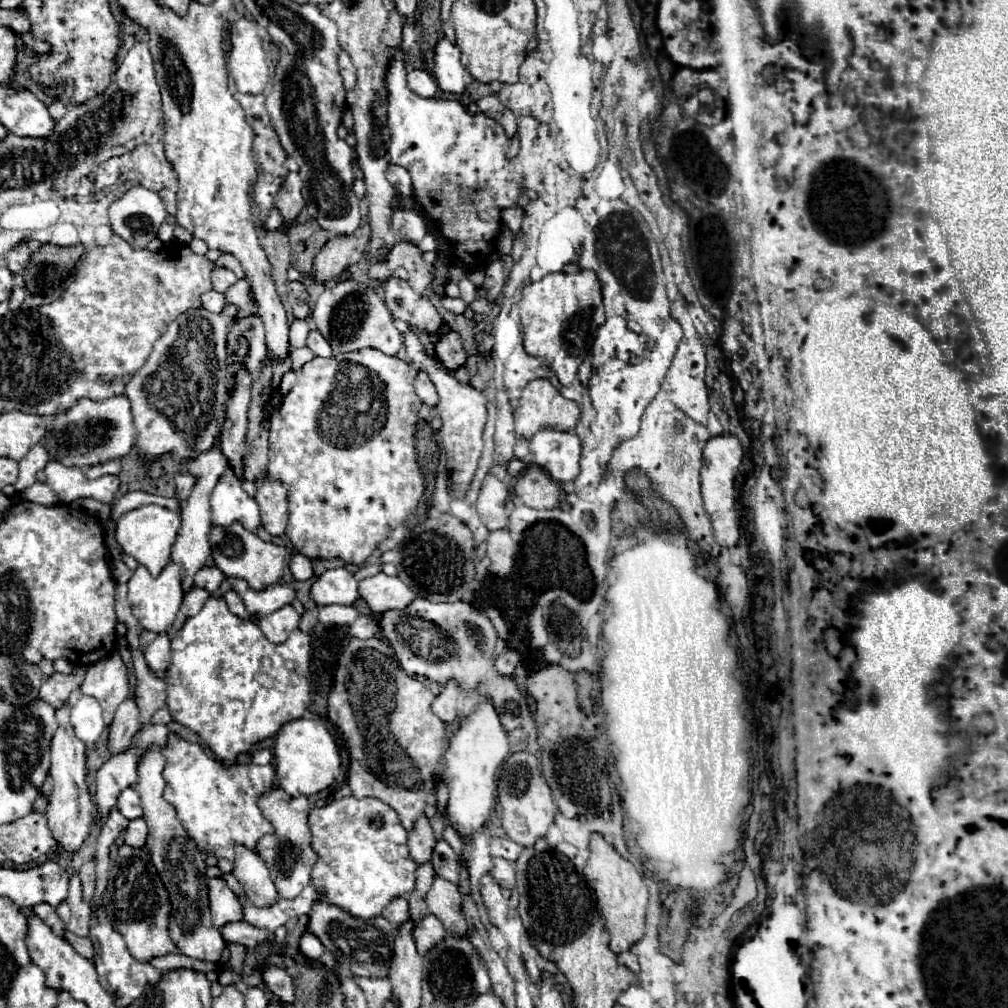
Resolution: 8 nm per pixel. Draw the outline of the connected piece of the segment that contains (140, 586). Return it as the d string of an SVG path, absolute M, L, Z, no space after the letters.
M170 562L160 576L150 576L150 572L144 568L144 566L138 566L138 570L132 574L130 582L128 582L128 600L130 604L134 606L132 614L136 616L136 620L140 622L142 628L150 630L150 632L158 632L158 634L164 634L174 618L176 618L176 612L182 604L182 586L180 586L180 568Z

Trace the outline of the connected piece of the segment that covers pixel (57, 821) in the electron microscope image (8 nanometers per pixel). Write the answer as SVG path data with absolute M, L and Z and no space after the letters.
M68 704L62 706L60 710L56 710L56 718L58 718L60 726L58 726L58 730L52 738L52 746L50 746L50 754L52 754L50 776L54 780L54 792L48 802L46 820L50 824L52 836L58 840L58 844L66 852L76 854L82 848L82 844L86 842L86 838L90 836L92 822L94 822L94 800L92 800L88 784L86 784L86 744L82 740L78 740L78 736L74 734L68 714L70 714Z

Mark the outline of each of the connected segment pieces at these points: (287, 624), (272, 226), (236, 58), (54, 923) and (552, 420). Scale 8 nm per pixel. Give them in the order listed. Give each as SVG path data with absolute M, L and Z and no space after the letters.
M288 604L286 608L280 608L278 612L272 612L270 616L260 618L258 626L262 628L264 636L270 642L280 644L290 636L294 628L298 628L298 622L300 622L300 614L294 610L294 606Z
M272 208L272 210L270 210L270 214L268 214L268 218L264 220L264 230L268 230L268 232L274 232L274 230L278 230L280 226L282 226L280 212L278 212L276 208Z
M238 18L230 28L230 42L232 48L228 54L228 72L234 78L236 88L242 94L260 94L270 80L270 66L262 48L262 40L258 36L258 26L248 18Z
M36 904L32 910L34 910L34 914L36 914L44 924L48 924L48 926L52 928L54 934L64 936L66 924L60 920L60 916L56 914L56 908L54 908L54 906L50 906L50 904Z
M532 380L520 396L520 406L514 410L514 422L516 422L516 436L530 440L540 428L552 428L552 430L564 430L572 432L578 424L580 408L576 402L566 400L548 380Z

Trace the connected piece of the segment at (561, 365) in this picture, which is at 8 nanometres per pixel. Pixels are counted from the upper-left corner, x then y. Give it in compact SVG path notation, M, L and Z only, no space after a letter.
M580 270L576 274L546 274L540 282L524 286L520 320L526 352L540 358L558 376L562 386L570 386L576 378L578 366L592 348L598 326L604 322L604 304L596 274L592 270Z

